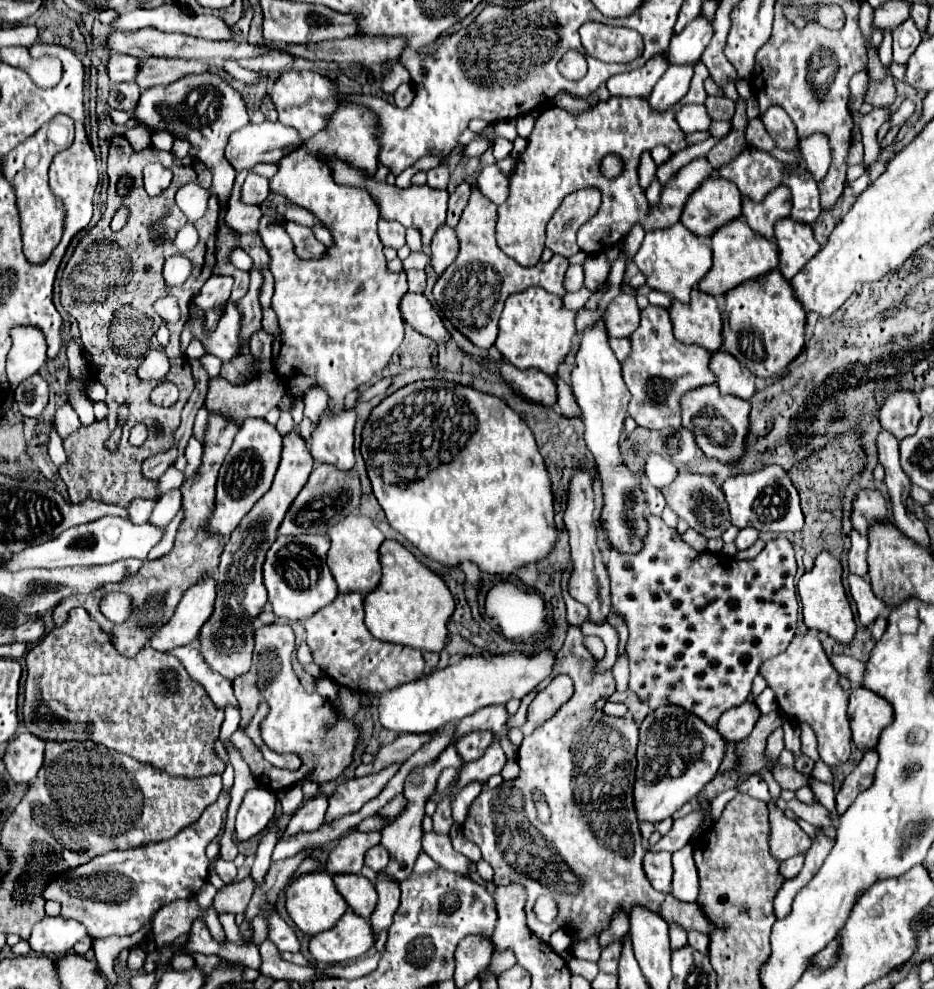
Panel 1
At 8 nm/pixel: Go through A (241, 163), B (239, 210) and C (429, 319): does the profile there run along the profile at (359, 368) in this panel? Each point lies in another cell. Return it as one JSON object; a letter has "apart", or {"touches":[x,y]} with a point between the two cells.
{"A":{"touches":[289,153]},"B":{"touches":[258,224]},"C":{"touches":[400,308]}}

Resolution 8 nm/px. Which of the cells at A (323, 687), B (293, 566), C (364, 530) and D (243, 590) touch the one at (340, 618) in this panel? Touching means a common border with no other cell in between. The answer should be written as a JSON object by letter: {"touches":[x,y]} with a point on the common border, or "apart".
{"A":{"touches":[331,679]},"B":{"touches":[321,607]},"C":{"touches":[351,591]},"D":"apart"}

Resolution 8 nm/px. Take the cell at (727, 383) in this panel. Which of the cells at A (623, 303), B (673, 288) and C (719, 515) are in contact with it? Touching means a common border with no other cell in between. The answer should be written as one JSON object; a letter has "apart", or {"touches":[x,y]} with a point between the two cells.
{"A":"apart","B":"apart","C":"apart"}

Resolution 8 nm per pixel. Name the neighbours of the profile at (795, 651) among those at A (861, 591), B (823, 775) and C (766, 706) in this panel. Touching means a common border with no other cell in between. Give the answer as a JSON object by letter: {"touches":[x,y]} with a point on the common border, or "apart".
{"A":"apart","B":{"touches":[825,763]},"C":{"touches":[774,696]}}

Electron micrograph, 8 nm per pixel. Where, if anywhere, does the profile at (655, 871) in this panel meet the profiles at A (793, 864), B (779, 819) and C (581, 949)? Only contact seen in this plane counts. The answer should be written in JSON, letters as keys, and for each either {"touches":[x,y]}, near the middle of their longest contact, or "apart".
{"A":"apart","B":"apart","C":"apart"}

